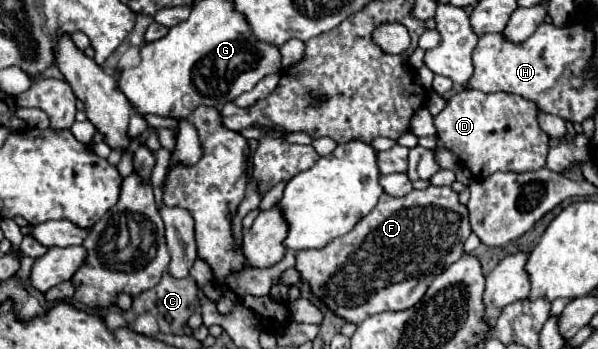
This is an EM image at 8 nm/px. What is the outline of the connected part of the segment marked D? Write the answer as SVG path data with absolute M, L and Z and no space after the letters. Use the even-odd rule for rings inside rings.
M465 88L447 100L445 110L435 116L435 126L437 126L437 136L439 136L441 146L457 154L461 164L469 168L475 178L485 178L497 170L529 172L529 170L539 170L545 166L545 158L549 150L549 136L539 128L537 114L539 114L539 108L517 94L509 94L509 92L485 94L481 90Z

